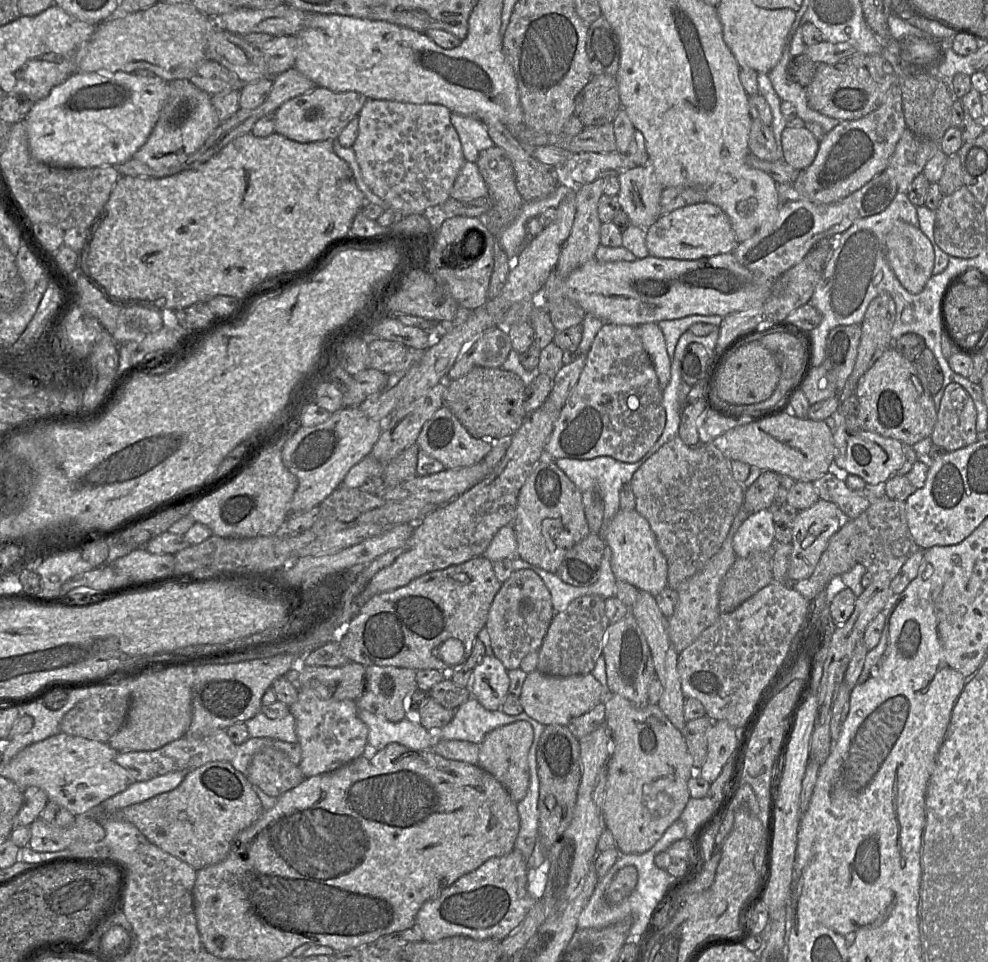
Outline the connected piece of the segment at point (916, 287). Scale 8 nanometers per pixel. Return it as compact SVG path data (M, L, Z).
M900 221L886 235L888 263L901 285L911 294L921 292L933 274L935 254L919 227Z

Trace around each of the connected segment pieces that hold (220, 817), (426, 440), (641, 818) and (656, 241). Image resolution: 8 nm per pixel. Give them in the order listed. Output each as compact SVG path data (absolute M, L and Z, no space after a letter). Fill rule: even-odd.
M212 761L190 771L182 783L170 792L159 794L115 812L103 812L100 804L90 813L96 821L118 820L134 825L150 843L198 871L223 861L231 849L234 838L255 823L263 811L262 804L253 790L253 785L245 775L236 770L230 762Z
M444 405L423 425L416 443L425 453L439 460L445 469L475 465L481 462L492 448L489 439L470 435L450 409Z
M612 694L605 706L605 722L612 736L612 753L607 767L603 801L605 828L613 834L616 848L622 854L641 854L650 850L680 818L691 798L688 780L692 775L693 758L682 732L669 721L657 704L637 707L622 696Z
M707 202L688 205L661 215L646 229L645 241L650 256L677 260L698 260L732 253L739 244L726 213Z

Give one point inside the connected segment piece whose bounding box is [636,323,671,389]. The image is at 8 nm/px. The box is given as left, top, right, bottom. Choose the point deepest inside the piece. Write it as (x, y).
(653, 339)

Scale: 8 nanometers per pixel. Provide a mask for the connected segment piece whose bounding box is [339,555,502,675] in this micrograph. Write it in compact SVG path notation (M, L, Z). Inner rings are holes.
M485 555L445 569L428 572L396 589L371 597L350 621L340 647L351 662L368 666L394 666L418 670L439 670L450 675L453 668L438 657L438 647L449 638L459 639L464 645L464 658L472 653L479 631L485 627L488 613L502 583L495 575L493 562Z

